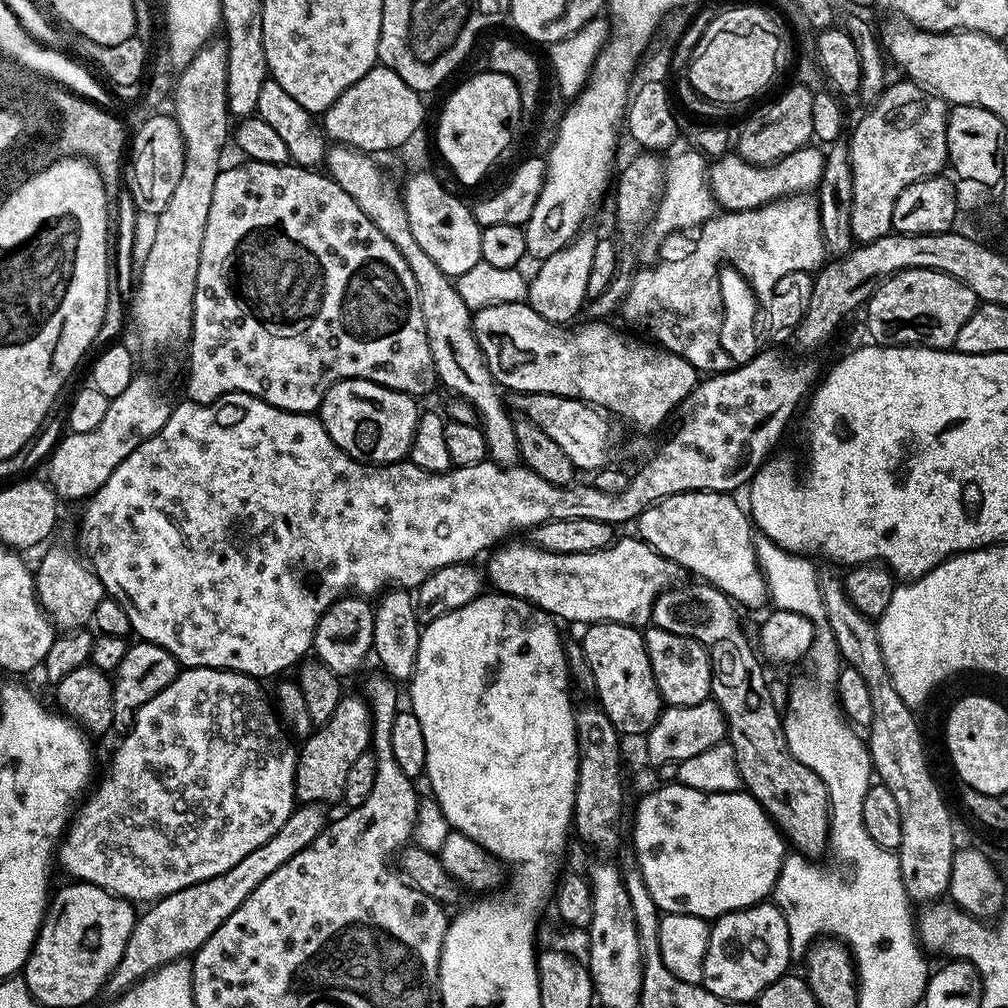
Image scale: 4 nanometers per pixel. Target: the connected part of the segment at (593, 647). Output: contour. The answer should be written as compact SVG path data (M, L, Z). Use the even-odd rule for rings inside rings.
M590 624L583 629L582 643L586 662L594 670L595 699L610 718L616 731L628 736L643 737L654 726L662 711L660 691L650 670L644 633L625 624Z

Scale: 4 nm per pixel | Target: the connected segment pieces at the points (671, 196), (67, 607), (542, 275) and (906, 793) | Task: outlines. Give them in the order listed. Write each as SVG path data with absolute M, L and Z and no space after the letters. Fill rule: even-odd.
M703 151L680 152L671 161L667 161L664 170L664 192L660 196L655 214L639 239L638 258L640 264L651 266L657 263L660 244L672 232L694 230L702 222L711 221L717 213L718 205L708 189L706 157ZM716 211L716 213L714 213Z
M56 544L53 548L47 548L43 549L45 552L40 565L35 565L34 568L36 597L39 598L40 605L44 607L48 619L57 629L80 630L91 625L94 610L98 610L98 602L106 598L102 582L92 573L91 567L81 559L75 547L63 548L62 545Z
M581 231L580 235L575 236L565 248L543 257L539 261L540 269L537 270L536 277L528 280L526 302L551 324L564 326L572 322L568 320L574 319L579 314L584 300L586 304L589 299L586 281L590 278L590 265L594 259L598 236L597 233L588 231Z
M824 567L828 568L819 569L820 589L830 630L834 630L834 642L838 642L841 661L866 678L870 702L874 705L874 718L866 732L868 755L872 758L872 767L879 783L886 785L890 794L894 794L902 814L902 842L898 855L904 889L908 892L909 901L939 901L947 893L952 856L958 847L957 841L952 841L952 812L928 769L924 736L916 721L917 713L904 704L898 690L894 690L890 670L886 670L886 658L882 658L876 624L861 614L854 602L850 602L841 573L836 573L839 571L835 567Z

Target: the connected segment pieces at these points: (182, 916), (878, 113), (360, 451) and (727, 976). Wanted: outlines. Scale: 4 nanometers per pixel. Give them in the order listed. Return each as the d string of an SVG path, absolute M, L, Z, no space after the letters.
M300 804L293 808L290 818L278 830L278 834L271 836L266 843L258 846L238 866L230 866L226 874L218 874L206 882L198 882L194 886L186 886L186 890L178 890L174 894L164 896L161 900L149 903L145 912L141 911L136 917L136 924L132 928L130 938L126 942L126 950L122 950L122 958L118 966L109 974L106 985L106 992L112 995L112 998L119 997L120 993L132 988L144 976L150 976L162 966L166 966L175 960L183 960L191 957L246 902L246 898L278 866L286 866L294 854L306 850L314 838L326 827L324 820L325 809L319 804Z
M900 78L897 84L889 83L868 113L856 124L852 140L847 141L849 162L853 172L853 208L850 210L850 226L853 241L869 244L893 231L894 202L906 186L924 180L928 176L938 176L948 164L946 146L946 126L950 111L946 101L935 92L915 84L907 78Z
M339 380L330 386L330 390L326 390L324 401L318 409L318 419L324 423L324 429L332 441L346 454L350 454L350 458L363 464L398 464L407 457L412 445L416 423L421 414L416 404L417 397L376 384L373 380Z
M772 902L751 904L749 908L728 912L711 921L708 929L702 987L723 1000L752 1002L762 994L762 990L766 990L766 986L770 986L770 982L774 982L779 976L789 971L788 963L793 963L793 960L790 930L786 926L786 918L782 909Z

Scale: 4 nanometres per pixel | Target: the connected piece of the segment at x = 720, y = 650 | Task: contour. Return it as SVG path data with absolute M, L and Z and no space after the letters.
M692 582L696 584L677 583L666 589L654 602L651 623L657 628L671 628L682 630L684 635L692 636L708 649L708 657L712 663L712 694L711 699L722 710L726 725L726 740L731 744L736 755L736 770L738 780L746 789L749 796L753 796L764 807L764 813L776 823L780 835L789 845L792 844L797 853L805 858L820 858L823 852L830 848L830 809L828 807L828 791L810 770L810 766L802 766L798 758L794 758L788 751L788 743L784 737L781 709L776 709L776 700L768 689L768 680L764 677L764 668L757 649L748 641L736 616L732 613L733 601L724 593L712 587L707 582Z

